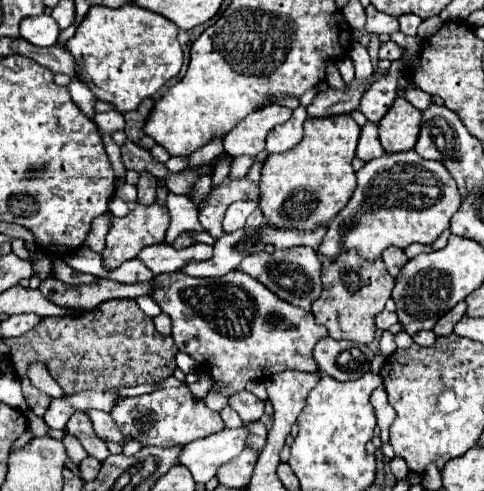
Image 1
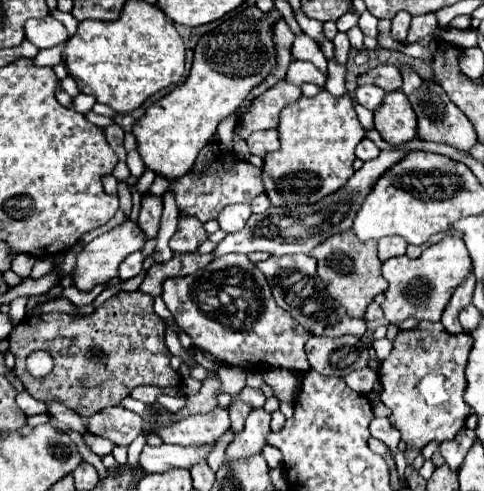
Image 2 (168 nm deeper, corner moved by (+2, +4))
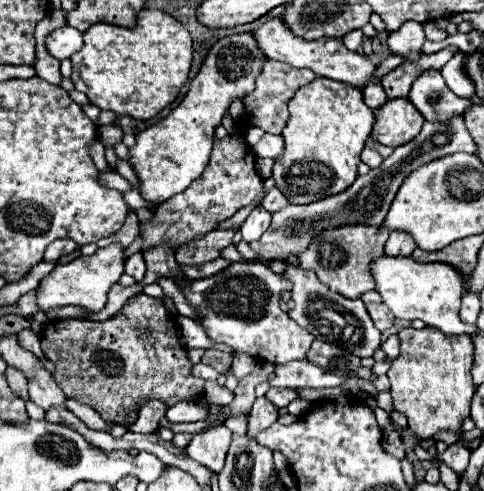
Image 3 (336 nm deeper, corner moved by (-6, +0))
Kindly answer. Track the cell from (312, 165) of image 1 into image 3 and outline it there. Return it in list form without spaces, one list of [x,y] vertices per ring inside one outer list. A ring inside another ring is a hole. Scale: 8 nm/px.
[[[318,77],[312,83],[300,87],[296,95],[290,99],[288,107],[290,107],[290,119],[282,131],[286,147],[284,147],[282,157],[276,159],[274,169],[272,169],[276,187],[288,197],[290,203],[300,203],[300,205],[312,203],[312,201],[318,201],[318,199],[324,199],[324,197],[330,197],[330,195],[336,195],[348,189],[358,177],[360,153],[374,125],[374,113],[362,101],[362,91],[348,83]]]

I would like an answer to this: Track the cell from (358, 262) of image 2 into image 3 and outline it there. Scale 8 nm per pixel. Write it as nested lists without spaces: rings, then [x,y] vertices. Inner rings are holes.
[[[354,223],[348,227],[336,227],[336,231],[324,231],[320,239],[312,239],[312,245],[300,253],[302,269],[314,271],[330,291],[336,291],[348,299],[358,299],[364,291],[374,289],[374,279],[370,275],[370,261],[384,255],[384,243],[388,239],[388,231],[380,231],[378,227],[364,227],[364,223]]]

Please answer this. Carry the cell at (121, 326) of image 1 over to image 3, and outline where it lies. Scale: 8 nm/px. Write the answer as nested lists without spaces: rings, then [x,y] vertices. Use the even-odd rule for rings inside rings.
[[[144,293],[132,297],[122,311],[102,323],[62,319],[48,323],[40,335],[42,351],[56,363],[54,379],[66,397],[90,405],[106,423],[130,427],[138,419],[138,407],[158,399],[166,407],[178,401],[196,401],[204,395],[204,379],[192,375],[188,351],[180,345],[178,325],[160,299]]]

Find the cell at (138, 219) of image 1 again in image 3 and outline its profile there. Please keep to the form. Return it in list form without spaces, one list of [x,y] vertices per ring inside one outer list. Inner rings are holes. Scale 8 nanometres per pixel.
[[[112,243],[104,249],[98,249],[92,257],[88,255],[80,255],[78,259],[64,263],[64,265],[56,265],[52,273],[48,273],[36,287],[36,303],[38,309],[48,313],[56,307],[66,307],[66,305],[76,305],[82,307],[90,313],[100,311],[106,305],[106,297],[110,287],[120,279],[120,275],[124,273],[124,261],[122,261],[122,247],[118,243]]]

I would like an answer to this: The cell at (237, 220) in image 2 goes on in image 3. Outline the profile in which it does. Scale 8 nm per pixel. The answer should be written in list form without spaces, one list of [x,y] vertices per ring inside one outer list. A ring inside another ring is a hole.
[[[256,207],[248,219],[242,223],[240,227],[240,233],[242,233],[242,239],[246,243],[254,243],[256,239],[262,237],[262,233],[266,231],[266,227],[272,223],[272,215],[268,211],[264,211],[262,207]]]

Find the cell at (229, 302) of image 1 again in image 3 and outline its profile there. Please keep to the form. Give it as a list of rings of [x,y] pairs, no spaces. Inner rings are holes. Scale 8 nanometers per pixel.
[[[250,261],[232,263],[228,269],[224,269],[218,275],[212,275],[208,279],[200,279],[200,281],[192,281],[186,285],[178,283],[178,287],[184,291],[186,299],[200,311],[202,327],[206,329],[208,337],[214,339],[216,343],[226,343],[240,353],[248,353],[248,355],[268,361],[272,365],[288,363],[294,359],[306,359],[306,353],[314,341],[314,335],[310,331],[306,331],[304,327],[300,327],[296,321],[292,321],[288,317],[288,313],[284,313],[280,309],[280,303],[278,303],[280,291],[292,289],[292,283],[288,283],[288,279],[284,279],[282,275],[272,273],[262,263],[250,263]]]

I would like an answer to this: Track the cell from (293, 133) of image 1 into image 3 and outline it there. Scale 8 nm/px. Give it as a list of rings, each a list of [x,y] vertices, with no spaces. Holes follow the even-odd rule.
[[[266,133],[254,147],[254,153],[258,157],[270,157],[270,159],[276,159],[282,151],[284,151],[282,135],[272,135],[272,133]]]

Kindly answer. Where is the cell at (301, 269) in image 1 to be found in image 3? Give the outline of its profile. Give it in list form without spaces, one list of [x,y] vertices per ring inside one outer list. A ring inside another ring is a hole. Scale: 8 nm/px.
[[[288,267],[284,277],[294,283],[294,289],[292,289],[294,309],[290,309],[288,315],[300,327],[308,329],[316,339],[330,341],[332,333],[340,333],[342,335],[342,339],[340,339],[342,345],[346,349],[350,349],[356,357],[370,357],[381,346],[381,333],[374,326],[362,299],[346,299],[340,293],[332,293],[324,283],[320,283],[316,273],[304,271],[300,267]],[[354,335],[358,335],[360,343],[354,341]]]

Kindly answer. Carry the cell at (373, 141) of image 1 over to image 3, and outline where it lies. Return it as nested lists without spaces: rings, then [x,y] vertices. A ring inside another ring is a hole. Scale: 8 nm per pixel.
[[[364,147],[364,151],[362,151],[362,163],[366,163],[370,169],[376,169],[382,163],[382,155],[376,149]]]

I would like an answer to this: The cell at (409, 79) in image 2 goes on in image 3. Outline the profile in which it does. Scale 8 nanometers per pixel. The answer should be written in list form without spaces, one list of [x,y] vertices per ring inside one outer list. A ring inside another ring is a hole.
[[[416,21],[404,23],[398,31],[388,35],[388,47],[390,47],[390,51],[396,53],[396,55],[406,57],[408,61],[420,59],[420,49],[422,49],[424,41],[426,41],[424,29]]]

